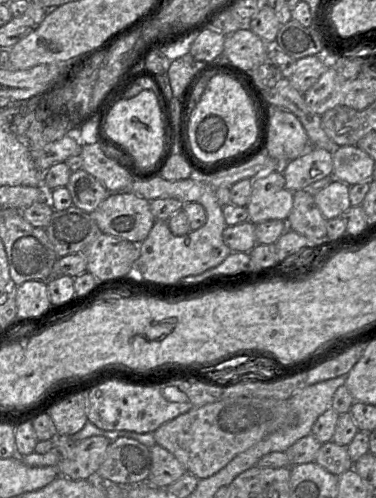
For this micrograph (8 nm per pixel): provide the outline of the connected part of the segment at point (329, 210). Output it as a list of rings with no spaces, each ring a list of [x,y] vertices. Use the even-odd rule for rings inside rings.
[[[334,179],[314,194],[315,203],[327,220],[344,215],[351,207],[349,187],[346,183]]]

